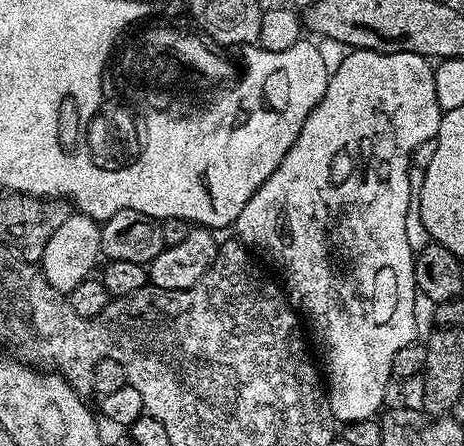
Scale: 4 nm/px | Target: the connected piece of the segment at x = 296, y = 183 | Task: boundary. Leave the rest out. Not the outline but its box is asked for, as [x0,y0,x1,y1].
[235,50,443,424]

